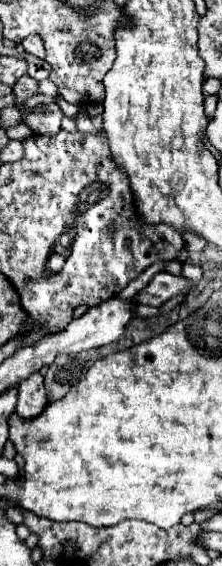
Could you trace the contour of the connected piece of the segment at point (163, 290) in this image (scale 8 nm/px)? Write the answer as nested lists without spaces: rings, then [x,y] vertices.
[[[158,272],[152,282],[138,292],[138,302],[140,304],[150,304],[150,306],[162,306],[164,302],[168,302],[170,298],[178,296],[178,294],[186,294],[190,290],[194,290],[196,284],[190,284],[188,278],[184,276],[174,276],[168,272]]]

